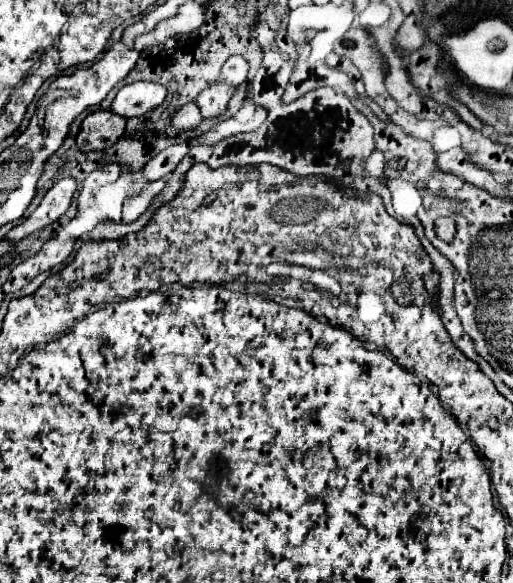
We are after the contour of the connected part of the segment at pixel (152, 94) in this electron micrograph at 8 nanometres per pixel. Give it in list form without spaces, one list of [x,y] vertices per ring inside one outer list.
[[[133,82],[123,86],[113,100],[111,110],[115,114],[123,114],[125,118],[143,116],[145,112],[163,104],[167,96],[167,88],[157,82]]]

